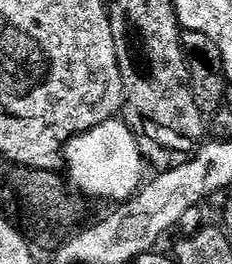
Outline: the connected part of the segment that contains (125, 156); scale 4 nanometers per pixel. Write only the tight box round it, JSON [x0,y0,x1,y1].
[62,118,142,202]

